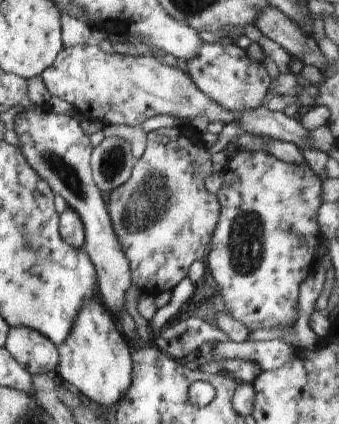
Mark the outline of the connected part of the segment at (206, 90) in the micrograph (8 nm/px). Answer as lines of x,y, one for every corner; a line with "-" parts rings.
203,42
197,49
195,59
191,57
187,61
187,69
189,69
188,76
207,97
215,101
219,107
237,113
261,107
271,83
265,62
263,60
259,63
252,62
247,58
246,50
233,42
223,45

